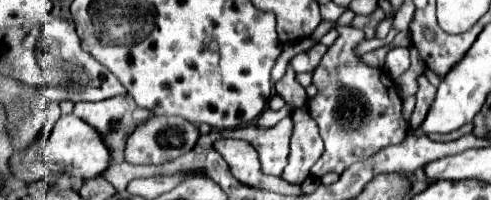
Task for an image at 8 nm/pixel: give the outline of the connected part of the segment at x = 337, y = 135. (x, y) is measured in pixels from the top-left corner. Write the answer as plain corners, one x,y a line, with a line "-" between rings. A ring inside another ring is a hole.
335,26
335,30
339,32
339,38
333,42
333,46
329,46
313,76
313,84
319,88
319,92
315,98
309,98
309,112
325,142
323,156
311,168
311,176
315,178
321,178
327,172
341,174
353,162
369,158
375,154
375,150
385,146
401,144
407,136
407,126
401,118
401,98
395,90
395,82
381,68
371,68
359,62
353,52
353,48
365,38
363,30
353,26
-
349,104
361,106
351,108

